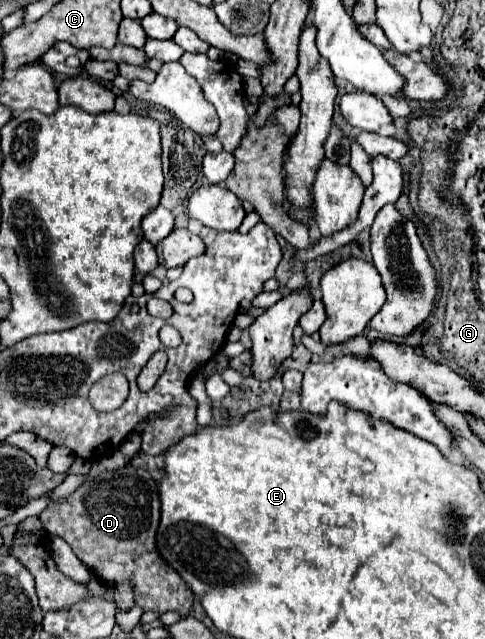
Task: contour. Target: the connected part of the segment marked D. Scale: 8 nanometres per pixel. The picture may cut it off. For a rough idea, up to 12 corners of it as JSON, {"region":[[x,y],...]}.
{"region":[[104,470],[38,518],[108,586],[188,616],[194,594],[156,550],[158,482]]}

